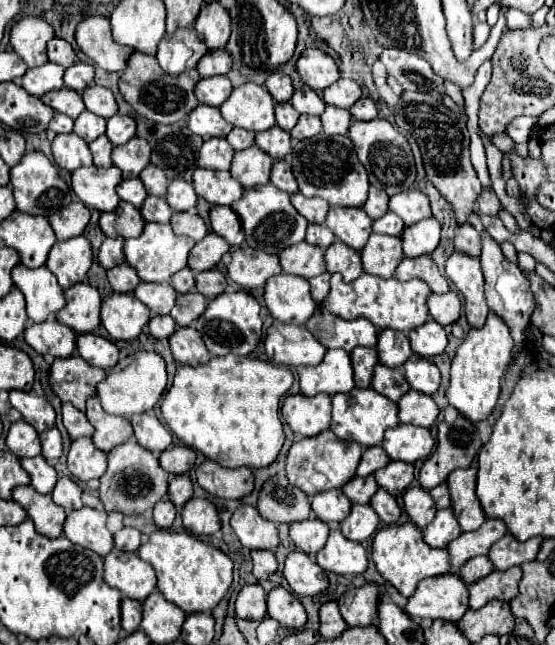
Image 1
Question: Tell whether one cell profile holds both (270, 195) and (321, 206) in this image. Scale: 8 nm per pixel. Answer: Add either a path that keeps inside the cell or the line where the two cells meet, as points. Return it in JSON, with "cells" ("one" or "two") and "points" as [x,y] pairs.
{"cells":"two","points":[[290,196],[290,200],[293,204],[293,207],[295,207],[295,209],[305,219],[307,219],[307,221],[310,224]]}

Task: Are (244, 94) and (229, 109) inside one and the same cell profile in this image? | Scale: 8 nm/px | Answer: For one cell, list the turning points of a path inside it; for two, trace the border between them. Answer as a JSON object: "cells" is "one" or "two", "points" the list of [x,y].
{"cells":"one","points":[[235,101]]}

